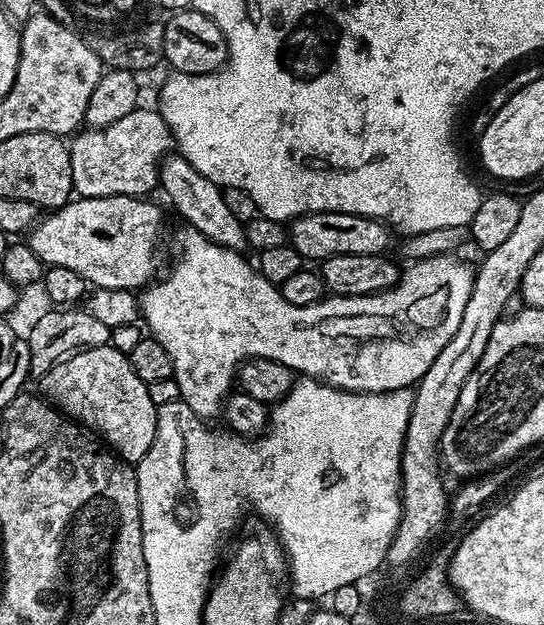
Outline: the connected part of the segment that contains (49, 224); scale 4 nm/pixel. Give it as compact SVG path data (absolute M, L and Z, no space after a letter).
M131 194L98 198L74 197L65 206L46 213L46 218L44 215L28 231L27 241L31 252L35 252L35 256L39 256L45 266L71 268L74 272L79 272L79 276L83 276L90 287L98 290L119 288L140 291L158 277L157 249L161 246L161 210L149 201L153 200Z

